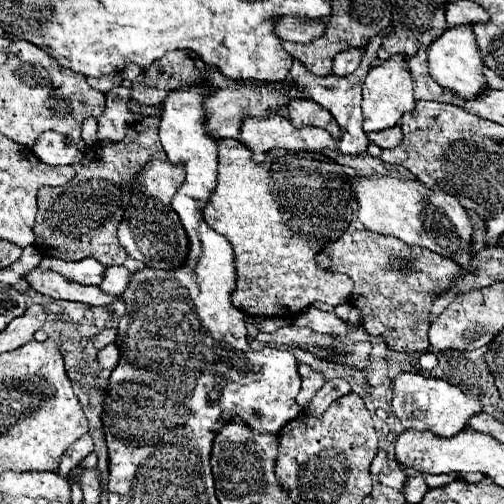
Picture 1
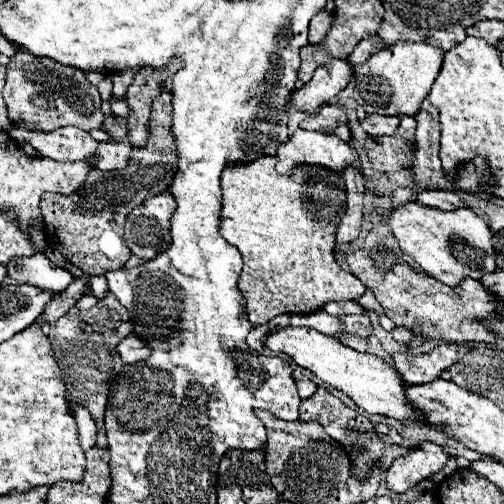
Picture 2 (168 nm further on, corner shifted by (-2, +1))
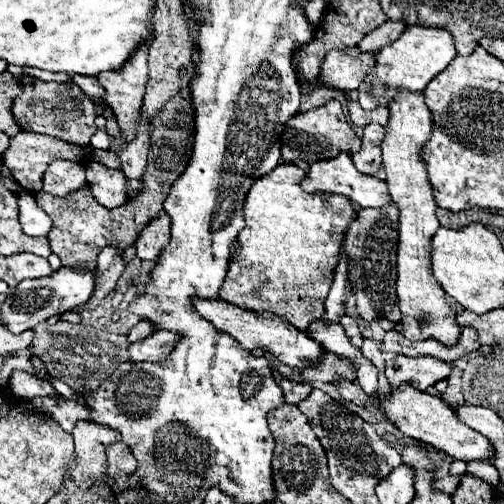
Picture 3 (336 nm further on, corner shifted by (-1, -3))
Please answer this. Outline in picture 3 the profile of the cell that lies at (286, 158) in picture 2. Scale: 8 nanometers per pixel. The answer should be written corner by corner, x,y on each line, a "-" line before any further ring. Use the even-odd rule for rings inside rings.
339,154
339,156
329,158
329,160
311,162
305,178
301,180
301,186
303,186
307,192
335,192
335,194
343,194
343,196
347,196
353,204
363,206
363,208
381,208
381,206
385,206
385,204
391,202
387,184
381,182
381,180
377,180
375,176
361,174
361,172
355,168
355,164
353,164
353,160
351,160
349,154

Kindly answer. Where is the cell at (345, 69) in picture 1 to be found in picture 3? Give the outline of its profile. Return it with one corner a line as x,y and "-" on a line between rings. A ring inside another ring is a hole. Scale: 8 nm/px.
387,20
385,24
381,24
379,28
375,28
371,34
367,34
361,42
359,42
359,50
361,52
369,52
375,54
379,48
391,44
393,40
397,40
397,36
405,30
403,22
391,22

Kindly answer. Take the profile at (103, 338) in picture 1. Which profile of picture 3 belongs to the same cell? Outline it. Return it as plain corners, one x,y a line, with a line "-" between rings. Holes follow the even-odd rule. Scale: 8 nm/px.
139,320
127,334
129,342
135,342
135,340
141,340
143,336
149,336
155,328
151,328
151,324
147,324
147,320

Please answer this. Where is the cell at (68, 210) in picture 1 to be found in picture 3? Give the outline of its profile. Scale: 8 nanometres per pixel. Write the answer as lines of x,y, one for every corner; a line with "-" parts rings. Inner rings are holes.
187,88
187,98
183,94
171,98
169,104
155,118
147,174
143,178
143,190
137,192
135,196
129,196
123,206
111,208
111,210
101,206
93,198
89,186
65,198
57,198
51,194
37,194
35,200
39,208
43,208
53,220
53,226
49,232
49,244
51,244
51,250
61,258
63,266
93,270
95,256
105,246
115,246
119,252
127,250
135,242
139,228
163,210
163,202
169,194
171,184
183,174
191,158
191,144
193,144
193,112
191,112
189,88

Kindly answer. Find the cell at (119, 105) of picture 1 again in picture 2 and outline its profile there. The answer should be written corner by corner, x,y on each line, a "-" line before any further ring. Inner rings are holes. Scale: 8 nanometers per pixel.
108,140
108,142
100,142
98,146
98,154
90,160
90,164
98,170
120,170
128,164
128,158
130,158
130,148
128,148
128,142
114,142
114,140

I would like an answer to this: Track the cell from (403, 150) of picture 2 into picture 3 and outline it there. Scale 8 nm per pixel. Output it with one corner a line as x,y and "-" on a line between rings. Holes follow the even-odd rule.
369,124
363,130
363,144
357,154
353,154
353,164
357,166
359,172
375,176
375,172
381,168
383,158
381,158
381,144
385,138
385,130
379,124

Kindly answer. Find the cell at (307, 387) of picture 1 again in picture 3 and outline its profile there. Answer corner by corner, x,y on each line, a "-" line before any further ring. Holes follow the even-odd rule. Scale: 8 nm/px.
281,378
279,380
279,386
283,388
283,394
285,394
285,400
289,404
299,404
301,400
305,400
309,394
311,394
311,386
309,384
303,384
303,382
291,382
287,378

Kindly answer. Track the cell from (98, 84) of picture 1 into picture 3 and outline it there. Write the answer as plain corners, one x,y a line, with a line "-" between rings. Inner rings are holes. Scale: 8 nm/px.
75,74
73,76
73,82
89,96
95,96
95,98
105,98
105,92
103,92
103,86
99,84
97,78
93,76
81,76
81,74

